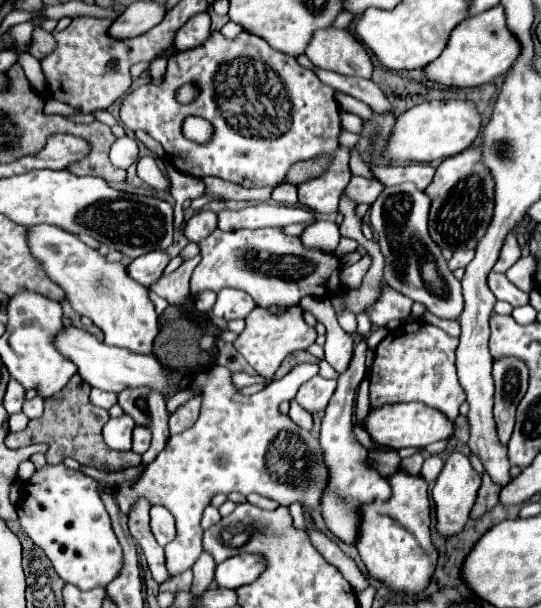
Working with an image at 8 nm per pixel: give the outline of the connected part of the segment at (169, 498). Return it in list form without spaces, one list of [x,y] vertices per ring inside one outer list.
[[[297,364],[287,376],[283,376],[281,380],[271,380],[265,390],[251,396],[239,392],[239,388],[231,380],[231,372],[225,366],[213,366],[207,372],[195,374],[193,382],[201,390],[203,400],[199,420],[189,430],[171,436],[163,452],[143,470],[143,474],[137,480],[127,484],[111,484],[115,498],[119,498],[119,508],[125,514],[139,496],[145,496],[151,502],[151,506],[161,504],[175,516],[177,536],[173,542],[165,546],[167,572],[171,578],[189,570],[191,564],[195,564],[195,560],[199,558],[199,552],[203,552],[201,546],[203,528],[199,526],[199,522],[203,510],[209,506],[209,500],[217,492],[239,492],[243,496],[255,492],[279,502],[281,506],[301,502],[309,508],[317,508],[323,484],[327,484],[327,472],[323,468],[323,452],[319,452],[319,442],[311,432],[301,430],[287,414],[279,410],[279,404],[283,400],[291,400],[297,394],[299,386],[317,374],[319,374],[317,364]]]

